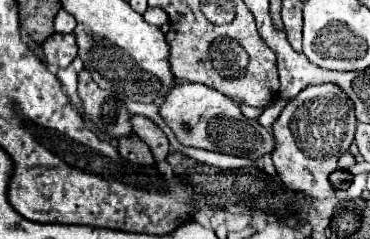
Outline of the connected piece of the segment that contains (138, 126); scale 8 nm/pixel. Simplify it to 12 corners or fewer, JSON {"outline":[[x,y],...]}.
{"outline":[[132,116],[132,130],[156,162],[168,156],[166,134],[152,120]]}

